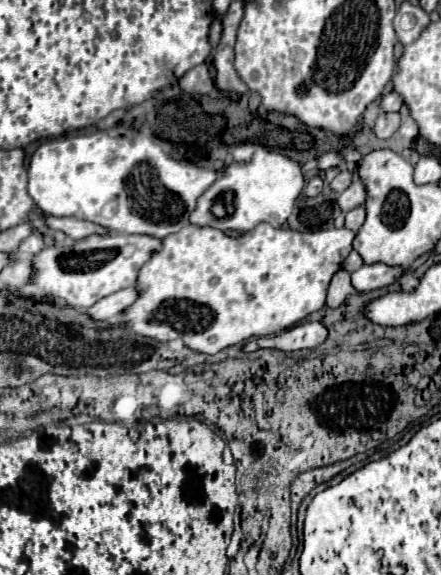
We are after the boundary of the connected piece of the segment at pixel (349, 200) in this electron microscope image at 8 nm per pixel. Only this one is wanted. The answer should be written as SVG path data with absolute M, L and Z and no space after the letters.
M355 177L353 183L351 183L343 193L339 193L337 205L339 205L339 209L341 209L343 213L347 213L347 211L363 205L363 199L365 199L365 197L367 197L367 195L363 195L363 183L359 183L359 179Z

